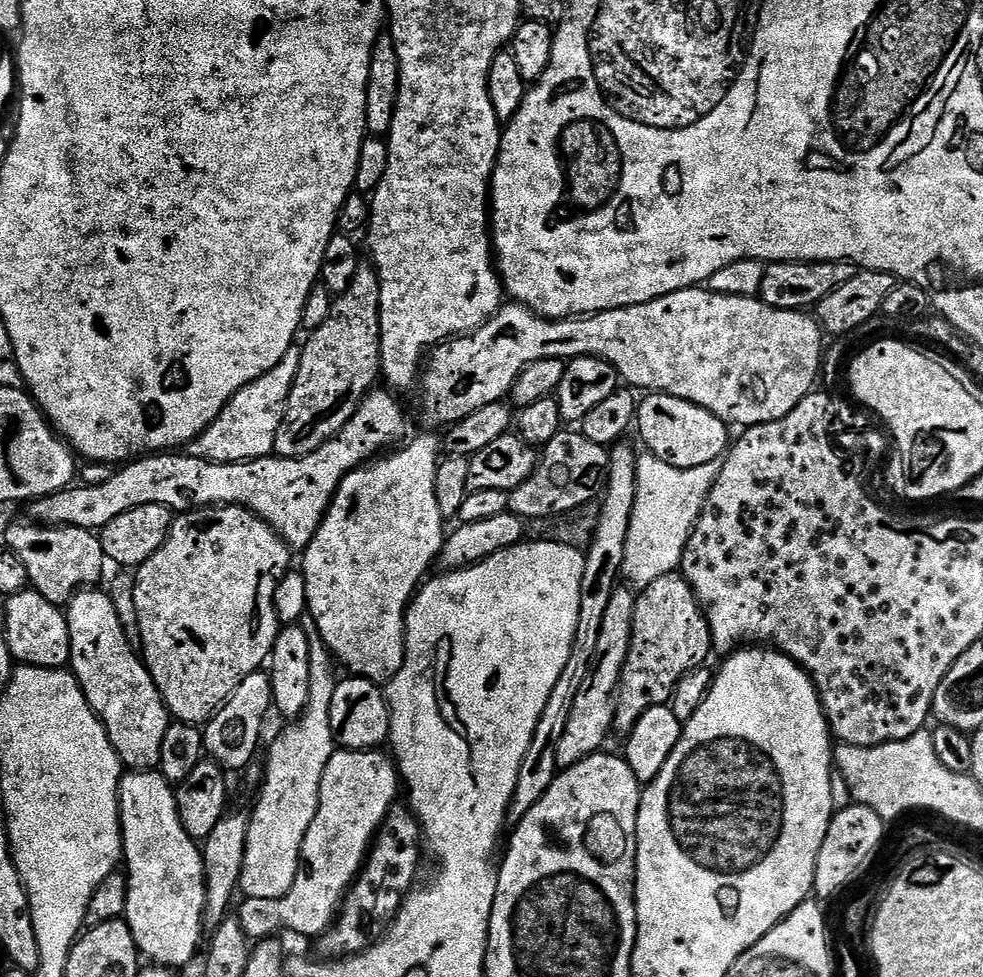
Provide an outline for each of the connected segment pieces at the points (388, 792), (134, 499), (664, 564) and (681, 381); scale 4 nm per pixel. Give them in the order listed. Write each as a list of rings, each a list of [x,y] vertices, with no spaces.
[[[384,750],[333,751],[330,762],[326,762],[326,770],[322,774],[320,805],[314,814],[314,822],[310,822],[310,830],[306,830],[306,838],[302,842],[300,851],[298,874],[294,878],[291,892],[277,896],[275,900],[249,896],[243,901],[245,904],[240,908],[238,919],[249,941],[267,940],[280,934],[276,932],[284,932],[287,928],[293,928],[300,936],[319,938],[331,928],[332,923],[340,915],[348,889],[355,884],[361,868],[364,867],[364,861],[368,859],[372,841],[376,839],[376,834],[384,824],[384,819],[388,817],[388,812],[394,807],[395,800],[392,799],[395,798],[399,788],[401,791],[402,777],[398,765],[389,753],[388,756],[384,753]]]
[[[369,392],[354,418],[342,426],[337,436],[300,458],[273,454],[257,460],[219,464],[187,454],[145,454],[117,467],[110,482],[102,482],[102,486],[69,486],[31,501],[27,505],[32,515],[29,517],[50,528],[99,530],[106,522],[118,518],[118,514],[134,510],[134,506],[166,506],[179,514],[197,508],[236,504],[265,520],[293,553],[303,553],[324,521],[345,476],[385,450],[395,449],[409,435],[404,408],[391,396],[393,393],[388,392]]]
[[[644,454],[636,461],[636,497],[634,514],[626,538],[625,565],[656,564],[655,575],[670,574],[684,563],[684,551],[692,529],[708,501],[710,490],[720,474],[719,463],[693,468],[675,468],[662,458]]]
[[[704,286],[678,290],[674,294],[666,294],[662,298],[638,306],[615,308],[609,312],[598,312],[591,316],[574,316],[566,320],[548,320],[524,304],[508,302],[496,311],[481,328],[476,328],[473,332],[463,336],[446,340],[443,344],[438,344],[431,349],[422,368],[422,379],[419,381],[418,388],[419,391],[424,391],[424,408],[428,411],[429,418],[436,424],[451,426],[457,424],[462,418],[466,418],[466,414],[474,414],[474,410],[478,410],[482,406],[490,406],[490,402],[504,400],[511,393],[518,376],[534,362],[542,362],[542,358],[558,358],[567,362],[574,359],[575,356],[602,356],[619,370],[621,381],[633,389],[648,388],[644,390],[651,390],[653,393],[666,396],[677,396],[710,410],[710,414],[714,414],[729,426],[740,424],[739,426],[744,428],[752,428],[755,424],[765,424],[766,422],[774,422],[778,418],[786,418],[786,414],[790,414],[790,410],[794,410],[794,406],[798,406],[798,402],[802,402],[802,398],[806,398],[809,392],[817,387],[816,375],[820,372],[820,355],[824,352],[824,339],[826,339],[826,333],[819,319],[807,311],[772,308],[766,301],[756,296],[718,294]]]

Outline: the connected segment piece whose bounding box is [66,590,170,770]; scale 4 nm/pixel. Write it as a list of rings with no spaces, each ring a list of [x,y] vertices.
[[[100,590],[78,592],[66,605],[72,655],[70,671],[80,683],[96,717],[104,723],[121,765],[132,770],[152,770],[160,762],[162,738],[166,738],[170,713],[141,653],[126,638],[111,595],[107,591],[96,591]]]

